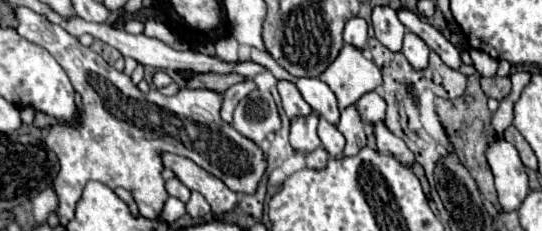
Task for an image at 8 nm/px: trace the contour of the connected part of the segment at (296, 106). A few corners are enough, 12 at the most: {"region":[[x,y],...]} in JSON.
{"region":[[277,82],[285,114],[295,120],[313,114],[293,82]]}

